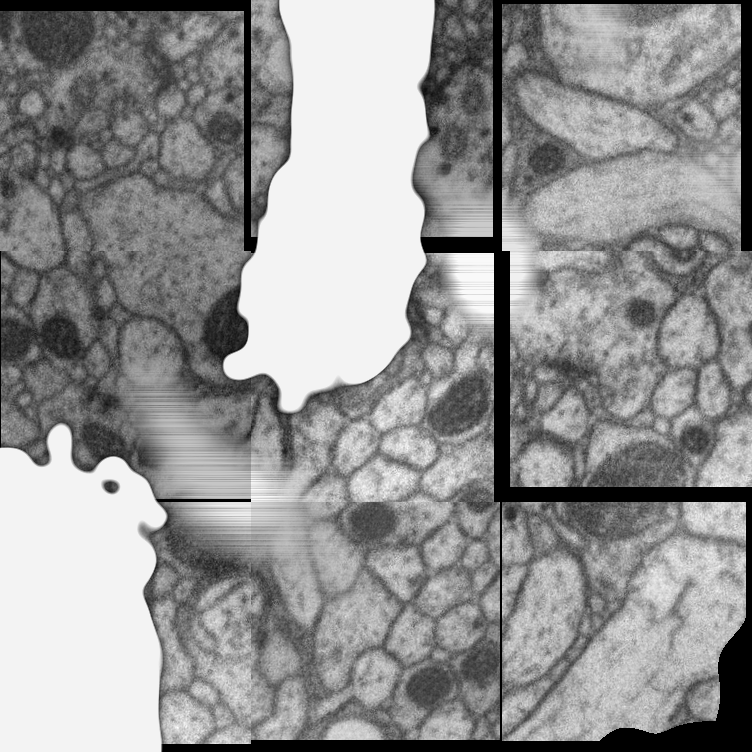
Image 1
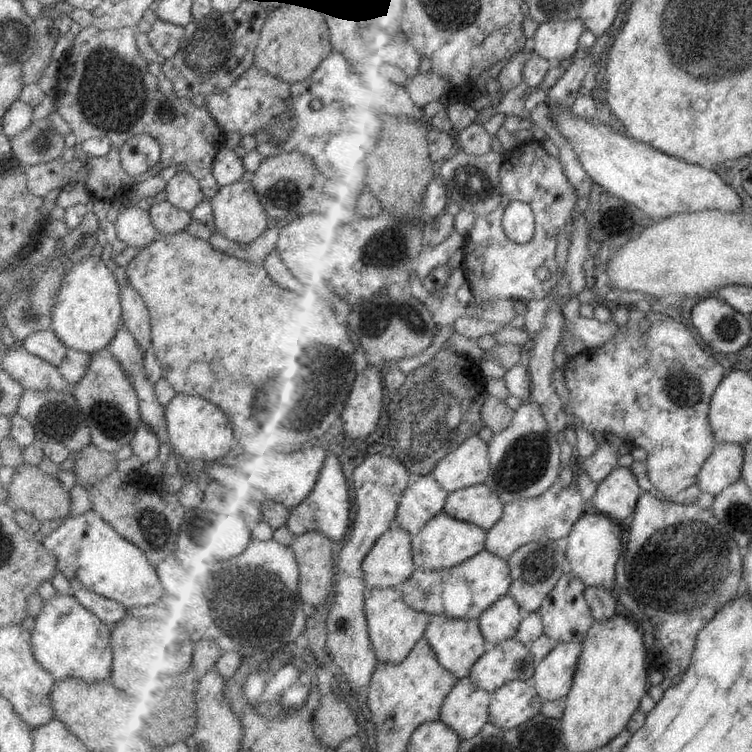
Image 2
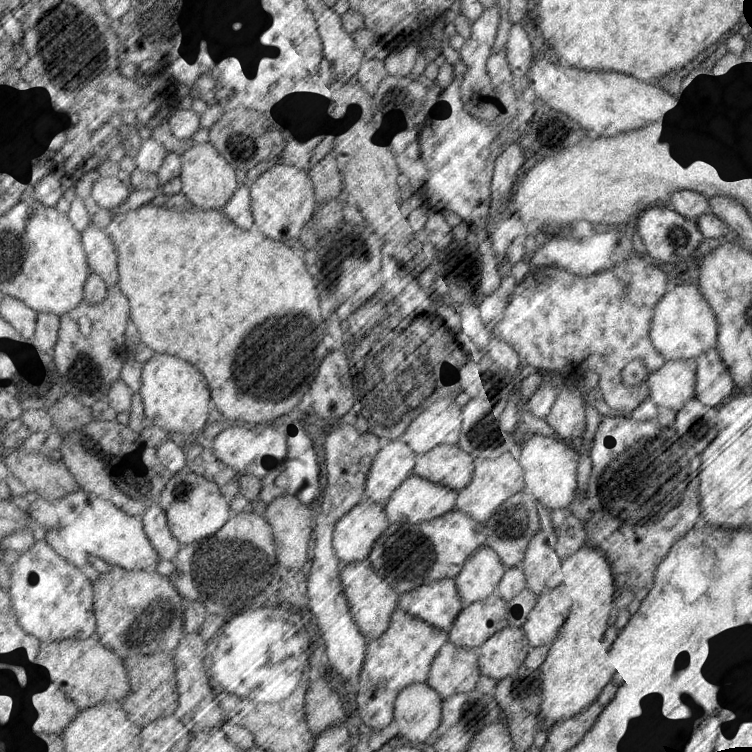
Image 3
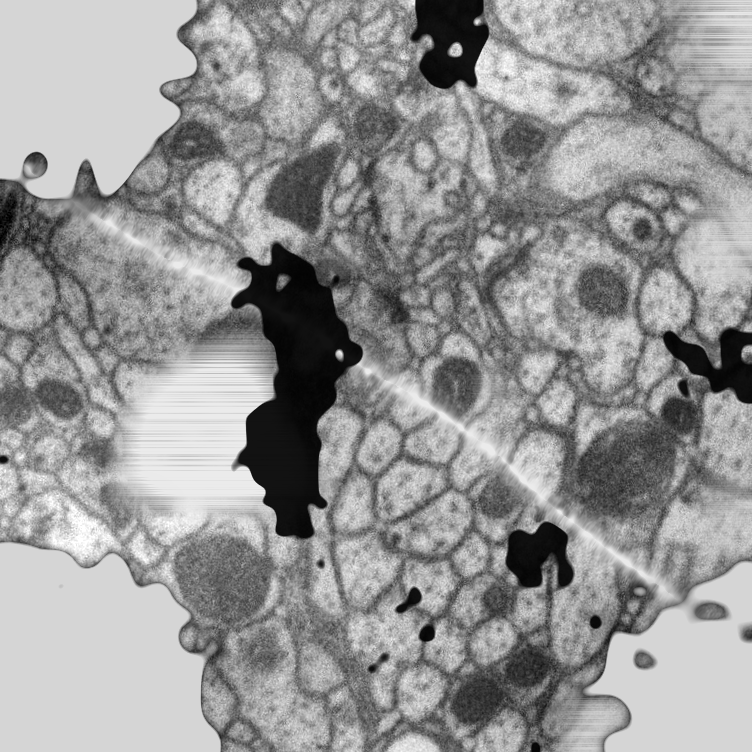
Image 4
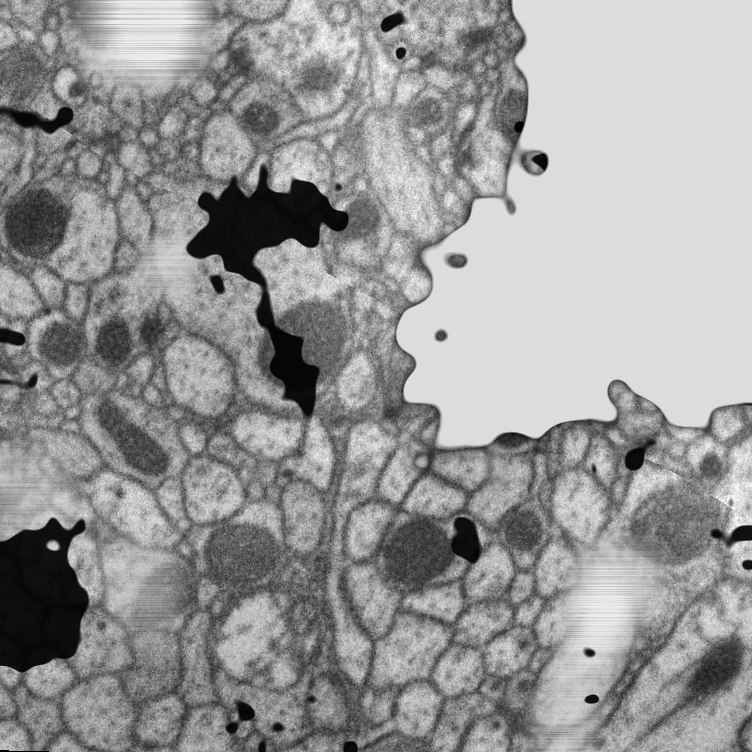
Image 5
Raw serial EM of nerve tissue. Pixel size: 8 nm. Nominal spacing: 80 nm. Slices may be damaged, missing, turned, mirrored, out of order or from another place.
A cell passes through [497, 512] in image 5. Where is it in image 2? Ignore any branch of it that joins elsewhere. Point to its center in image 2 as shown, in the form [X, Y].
[549, 516]

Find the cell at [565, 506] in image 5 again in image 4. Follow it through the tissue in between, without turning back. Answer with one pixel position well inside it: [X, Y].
[539, 463]

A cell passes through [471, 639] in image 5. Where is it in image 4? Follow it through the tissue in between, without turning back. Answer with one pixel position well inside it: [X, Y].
[478, 598]

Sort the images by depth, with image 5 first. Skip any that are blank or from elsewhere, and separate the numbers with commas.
5, 3, 1, 2, 4

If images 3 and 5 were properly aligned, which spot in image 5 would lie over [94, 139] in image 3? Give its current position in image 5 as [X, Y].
[113, 102]

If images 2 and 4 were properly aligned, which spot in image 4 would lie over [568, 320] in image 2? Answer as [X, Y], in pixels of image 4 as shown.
[481, 243]

